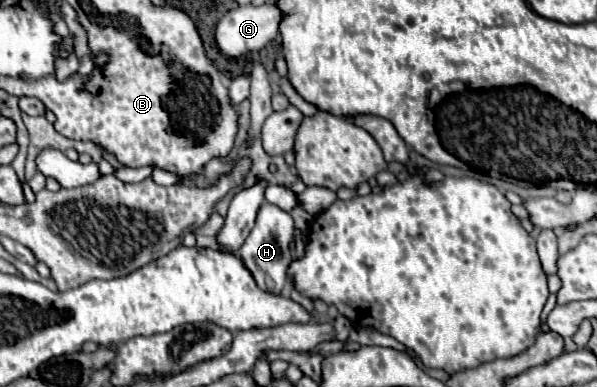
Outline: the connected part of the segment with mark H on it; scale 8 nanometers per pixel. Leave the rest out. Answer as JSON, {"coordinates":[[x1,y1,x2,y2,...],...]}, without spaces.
{"coordinates":[[267,201,259,207,255,227,251,229,249,237,245,239,239,257,245,263,245,267,251,271,255,283,263,291,269,291,275,295,279,295,283,291,283,285,287,283,287,267,291,263,289,243,293,239,293,231,295,231,295,225,293,225,293,219,287,211,283,211,277,205,271,205]]}

